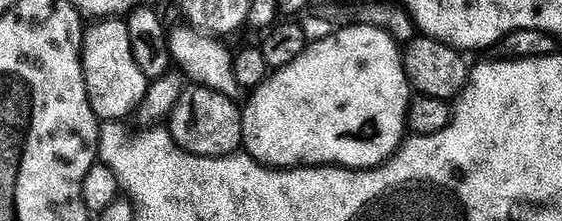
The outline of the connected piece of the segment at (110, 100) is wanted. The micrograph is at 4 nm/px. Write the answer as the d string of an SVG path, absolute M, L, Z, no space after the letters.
M99 20L94 24L86 27L83 36L83 71L85 72L85 84L87 85L87 91L89 92L89 100L91 101L91 107L93 112L97 115L100 120L107 124L119 124L122 123L122 118L127 118L135 109L142 107L147 101L147 87L149 85L149 79L141 72L141 68L137 64L135 59L135 45L131 42L131 33L127 27L126 21L123 20Z

